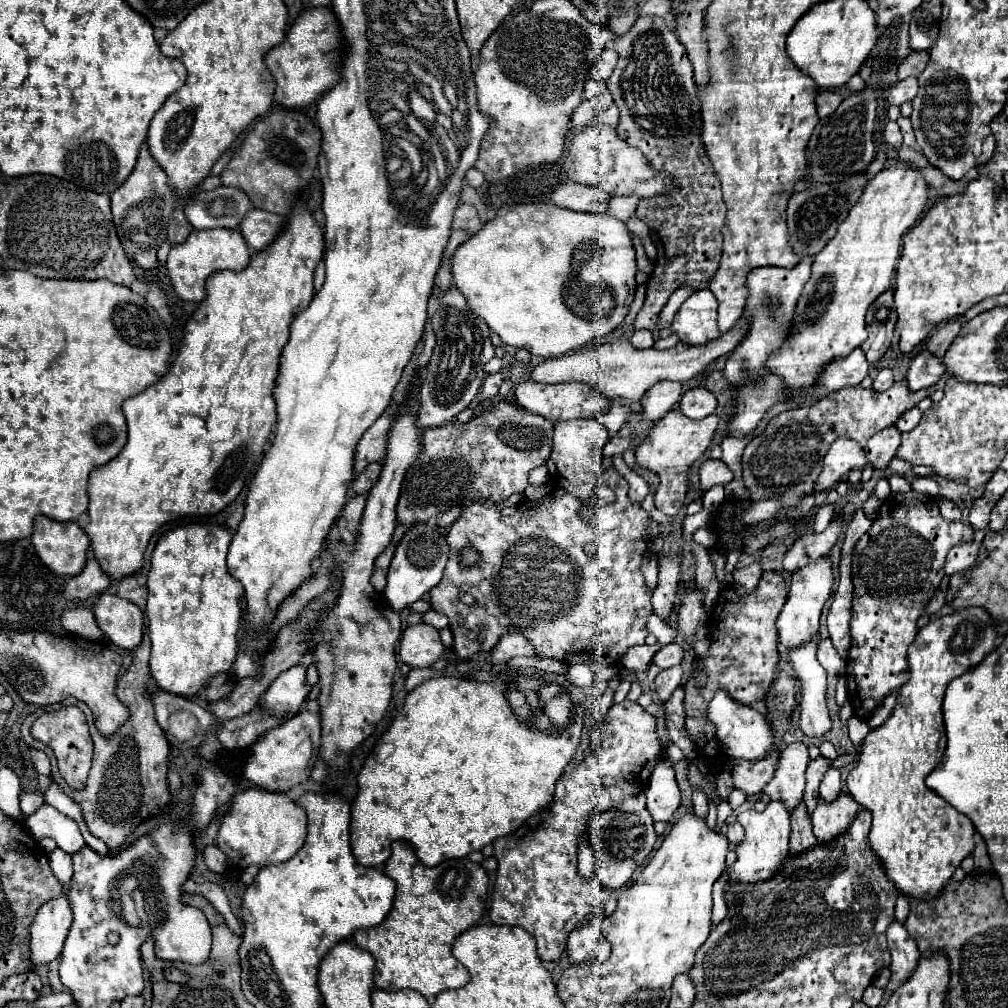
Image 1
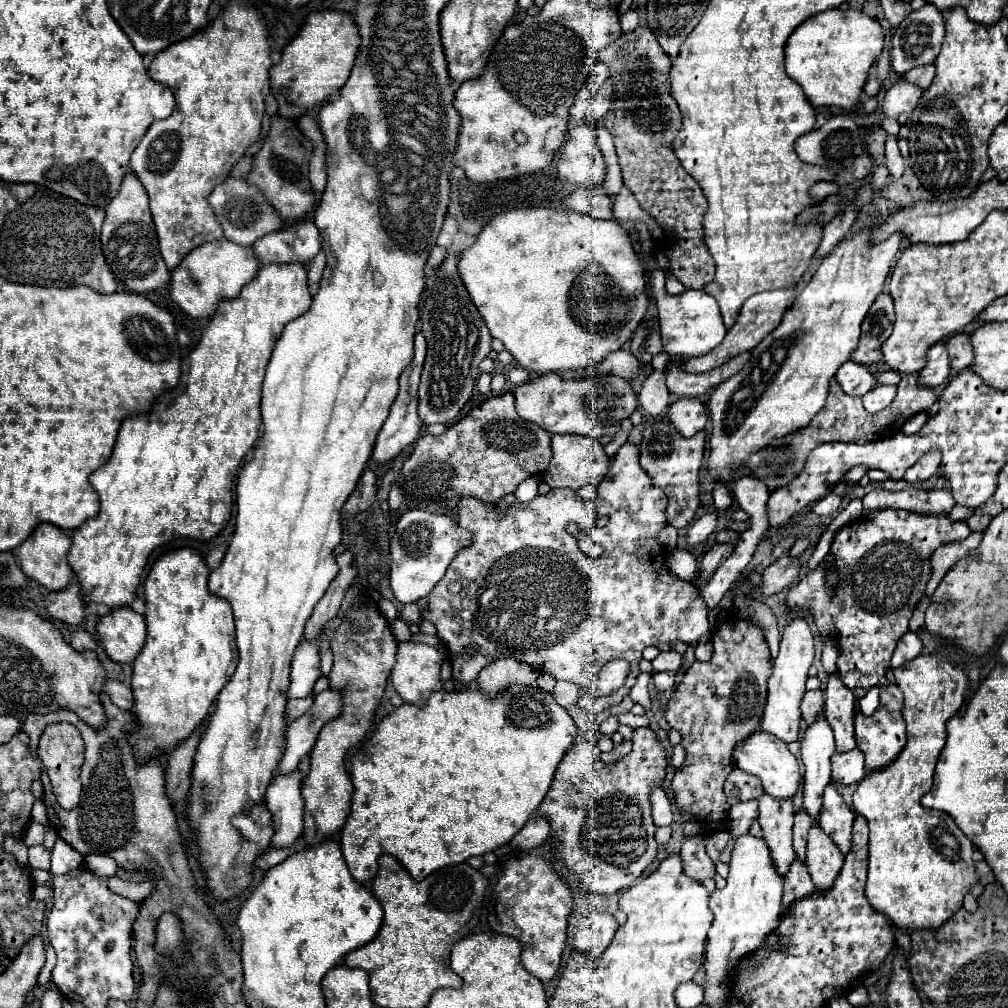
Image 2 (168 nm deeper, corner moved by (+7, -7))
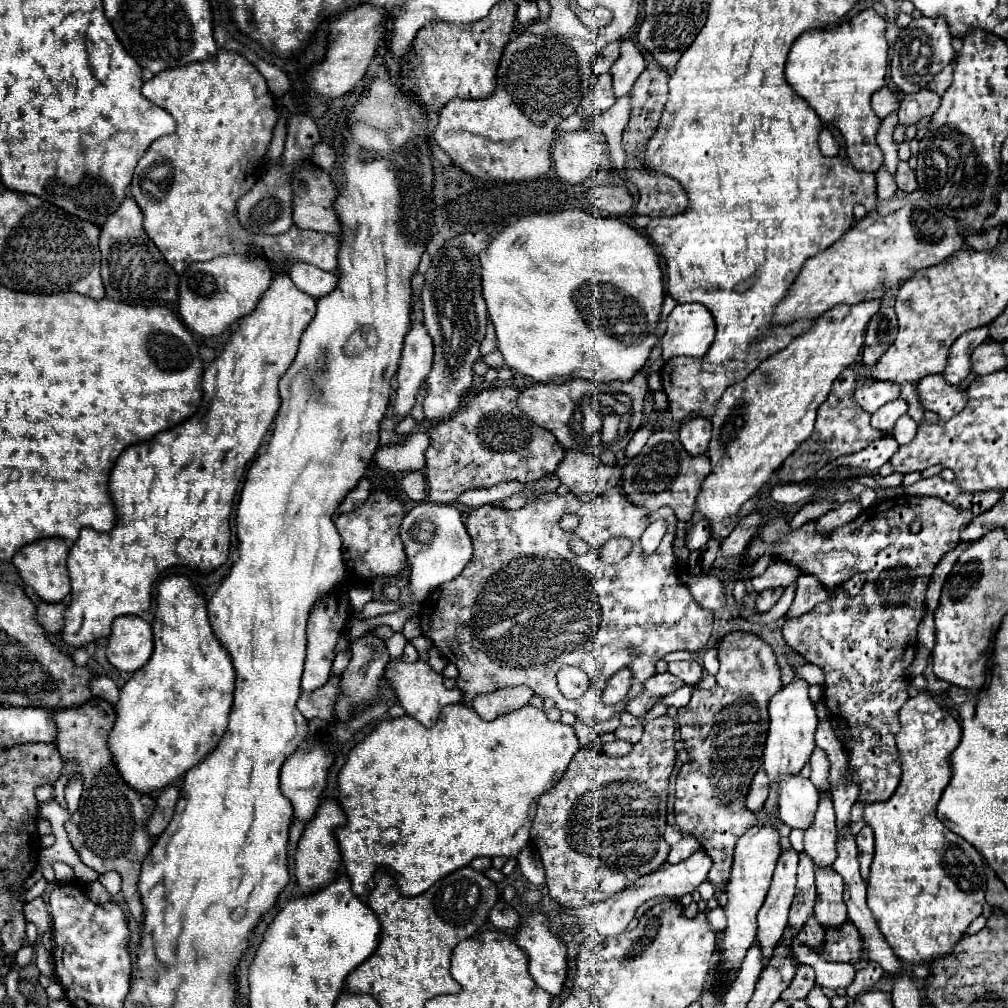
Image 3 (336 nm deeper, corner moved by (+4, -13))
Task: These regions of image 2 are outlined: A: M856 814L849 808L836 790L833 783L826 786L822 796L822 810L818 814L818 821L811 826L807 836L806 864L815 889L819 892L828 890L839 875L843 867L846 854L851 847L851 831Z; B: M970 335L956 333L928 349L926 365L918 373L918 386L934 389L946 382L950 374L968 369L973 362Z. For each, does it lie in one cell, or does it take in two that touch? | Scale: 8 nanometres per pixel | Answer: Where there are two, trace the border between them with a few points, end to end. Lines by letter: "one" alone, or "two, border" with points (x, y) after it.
A: two, border (815, 822), (831, 839), (845, 855)
B: two, border (945, 340), (944, 347), (947, 352), (947, 361), (951, 373)

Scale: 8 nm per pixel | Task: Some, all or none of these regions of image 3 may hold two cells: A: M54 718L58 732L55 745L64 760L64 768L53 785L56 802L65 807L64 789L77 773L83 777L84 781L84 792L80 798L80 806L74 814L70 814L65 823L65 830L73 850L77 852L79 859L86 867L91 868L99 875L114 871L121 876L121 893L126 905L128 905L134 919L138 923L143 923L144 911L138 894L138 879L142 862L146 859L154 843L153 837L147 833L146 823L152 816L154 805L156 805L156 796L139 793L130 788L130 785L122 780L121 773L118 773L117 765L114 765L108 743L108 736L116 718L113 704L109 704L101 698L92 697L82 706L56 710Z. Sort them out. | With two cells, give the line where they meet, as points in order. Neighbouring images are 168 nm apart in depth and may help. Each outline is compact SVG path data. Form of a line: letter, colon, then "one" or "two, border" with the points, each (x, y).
A: one

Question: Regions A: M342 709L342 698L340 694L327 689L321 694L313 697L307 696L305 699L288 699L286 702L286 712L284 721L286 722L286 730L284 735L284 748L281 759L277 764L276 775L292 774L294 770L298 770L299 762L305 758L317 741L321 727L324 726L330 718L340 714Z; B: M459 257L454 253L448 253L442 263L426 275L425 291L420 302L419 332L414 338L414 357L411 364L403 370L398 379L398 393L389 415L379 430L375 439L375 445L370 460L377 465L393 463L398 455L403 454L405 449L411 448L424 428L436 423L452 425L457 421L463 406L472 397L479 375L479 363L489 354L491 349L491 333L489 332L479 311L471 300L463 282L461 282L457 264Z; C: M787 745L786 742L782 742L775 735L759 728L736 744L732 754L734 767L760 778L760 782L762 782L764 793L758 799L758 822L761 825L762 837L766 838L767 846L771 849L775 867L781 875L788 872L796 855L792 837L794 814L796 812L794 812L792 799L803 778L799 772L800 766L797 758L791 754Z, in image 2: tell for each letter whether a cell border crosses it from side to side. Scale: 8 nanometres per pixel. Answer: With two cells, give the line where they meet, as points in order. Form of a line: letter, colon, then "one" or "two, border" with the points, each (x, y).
A: two, border (314, 697), (310, 706), (299, 717), (286, 725)
B: two, border (419, 332), (424, 337), (426, 352), (417, 386), (416, 412), (424, 427)
C: two, border (764, 793), (780, 798), (792, 798)

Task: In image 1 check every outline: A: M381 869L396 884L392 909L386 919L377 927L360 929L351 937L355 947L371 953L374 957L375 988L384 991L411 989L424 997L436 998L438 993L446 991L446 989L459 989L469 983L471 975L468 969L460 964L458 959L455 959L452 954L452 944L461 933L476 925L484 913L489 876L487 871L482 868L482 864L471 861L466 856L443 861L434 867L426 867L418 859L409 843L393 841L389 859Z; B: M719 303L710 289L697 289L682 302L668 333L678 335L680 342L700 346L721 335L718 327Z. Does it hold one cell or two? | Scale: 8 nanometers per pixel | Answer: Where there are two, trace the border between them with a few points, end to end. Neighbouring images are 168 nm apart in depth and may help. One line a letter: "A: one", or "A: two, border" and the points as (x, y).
A: one
B: one

